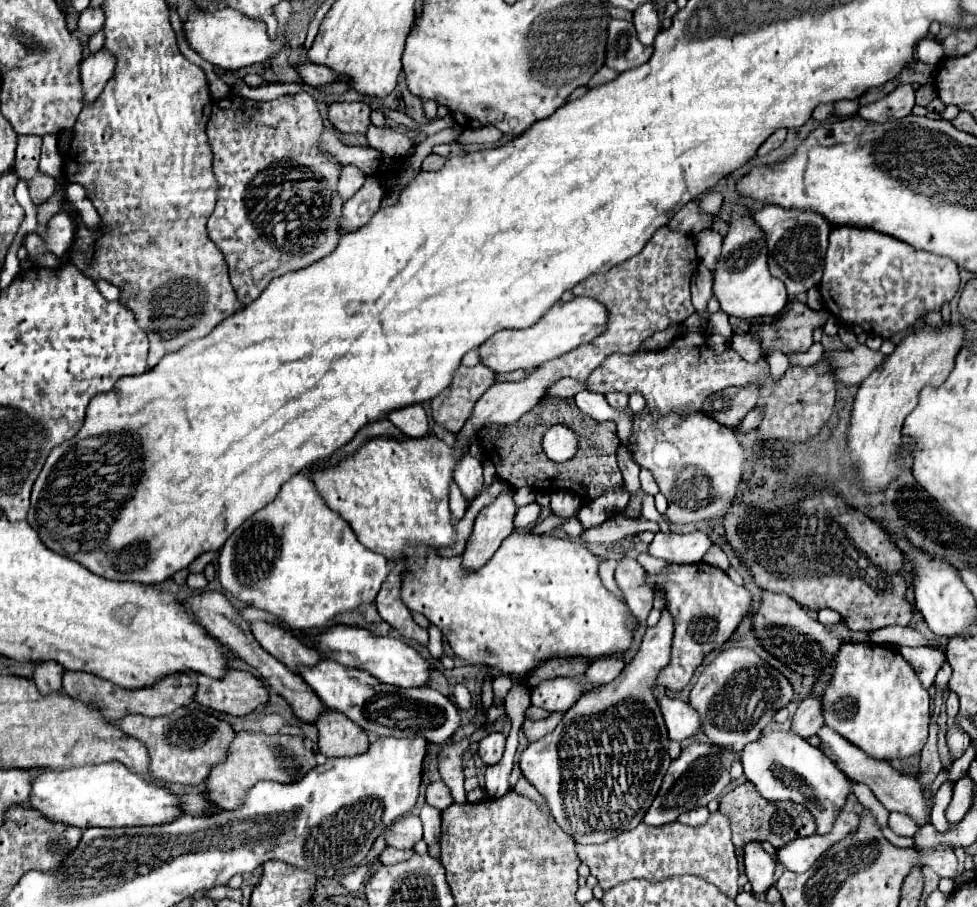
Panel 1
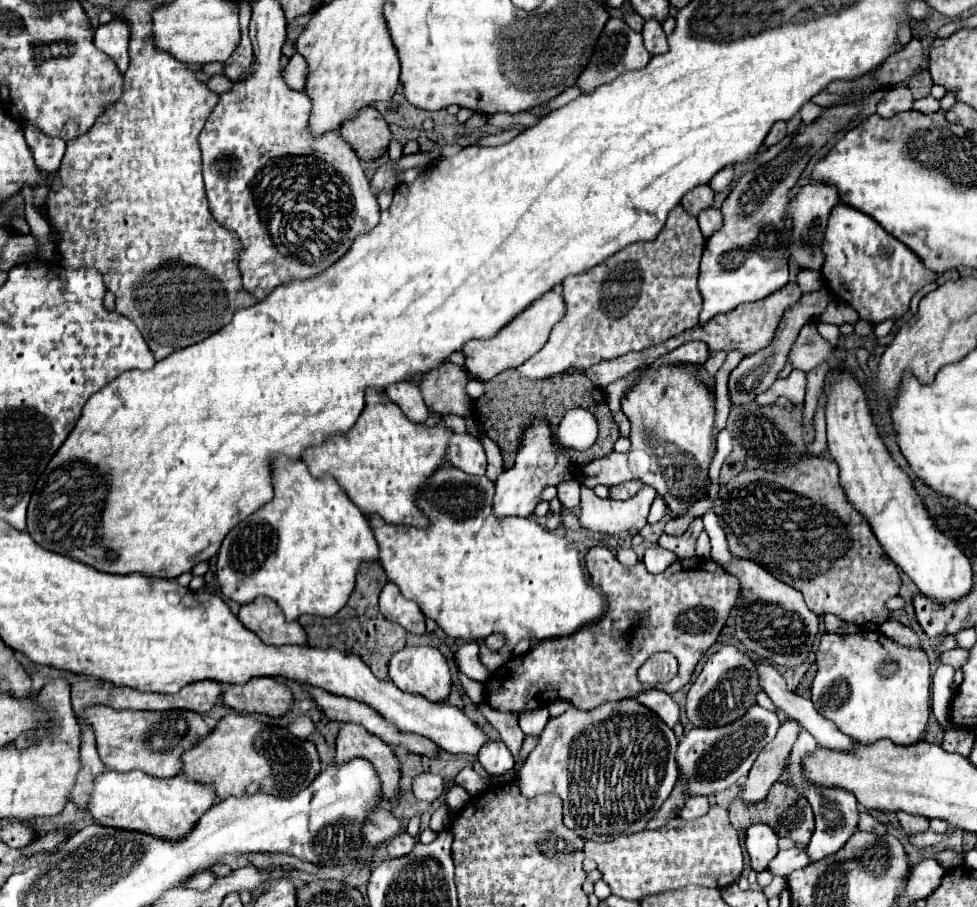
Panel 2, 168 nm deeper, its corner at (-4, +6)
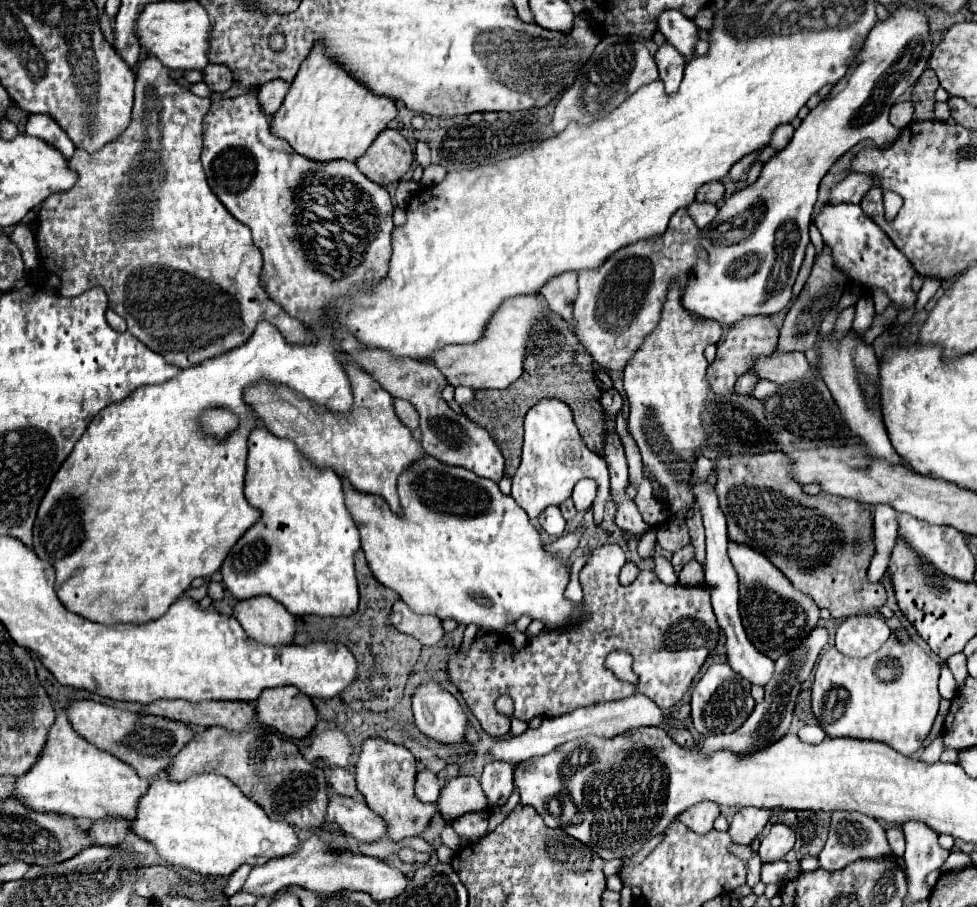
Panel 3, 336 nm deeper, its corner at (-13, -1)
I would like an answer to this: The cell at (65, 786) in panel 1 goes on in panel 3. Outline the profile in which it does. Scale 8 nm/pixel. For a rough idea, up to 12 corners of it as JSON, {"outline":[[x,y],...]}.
{"outline":[[219,774],[159,776],[131,832],[217,878],[301,846]]}

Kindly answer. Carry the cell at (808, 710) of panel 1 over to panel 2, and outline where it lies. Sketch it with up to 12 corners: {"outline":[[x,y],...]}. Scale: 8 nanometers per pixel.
{"outline":[[784,721],[764,747],[738,793],[762,801],[784,771],[800,735],[798,721]]}

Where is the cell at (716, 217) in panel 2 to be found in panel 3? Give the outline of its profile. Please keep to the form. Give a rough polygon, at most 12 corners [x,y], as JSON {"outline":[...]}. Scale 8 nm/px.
{"outline":[[689,204],[687,212],[699,228],[717,216],[717,204]]}

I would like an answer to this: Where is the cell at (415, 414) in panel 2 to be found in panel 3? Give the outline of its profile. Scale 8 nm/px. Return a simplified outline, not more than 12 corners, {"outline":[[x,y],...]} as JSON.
{"outline":[[395,400],[397,418],[409,428],[419,426],[415,408],[405,400]]}

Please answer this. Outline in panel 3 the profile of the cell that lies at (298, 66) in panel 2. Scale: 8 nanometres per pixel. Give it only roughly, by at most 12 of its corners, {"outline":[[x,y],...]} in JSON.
{"outline":[[283,80],[259,90],[259,108],[275,114],[289,90]]}

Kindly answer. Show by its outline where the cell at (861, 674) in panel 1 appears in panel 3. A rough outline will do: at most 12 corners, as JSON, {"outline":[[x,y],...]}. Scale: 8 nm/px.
{"outline":[[895,634],[829,648],[811,686],[827,736],[911,756],[941,702],[939,662]]}

